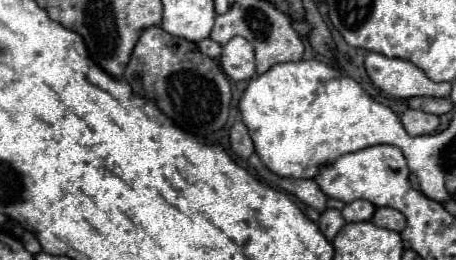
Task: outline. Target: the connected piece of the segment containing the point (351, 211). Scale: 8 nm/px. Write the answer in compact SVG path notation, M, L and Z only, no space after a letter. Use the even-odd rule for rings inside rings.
M355 200L355 202L349 202L345 204L345 208L341 210L345 222L363 222L363 220L369 220L375 212L375 206L367 200Z

